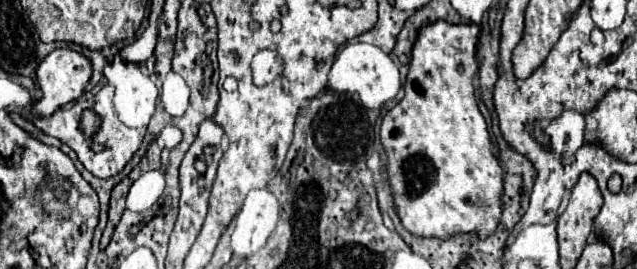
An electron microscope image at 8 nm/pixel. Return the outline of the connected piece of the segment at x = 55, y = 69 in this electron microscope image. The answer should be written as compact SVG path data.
M70 49L52 51L36 69L36 79L38 79L38 87L42 91L42 97L32 105L32 115L50 117L56 109L64 107L66 103L76 101L84 93L84 87L90 79L90 73L92 73L90 61L84 55L70 51Z

